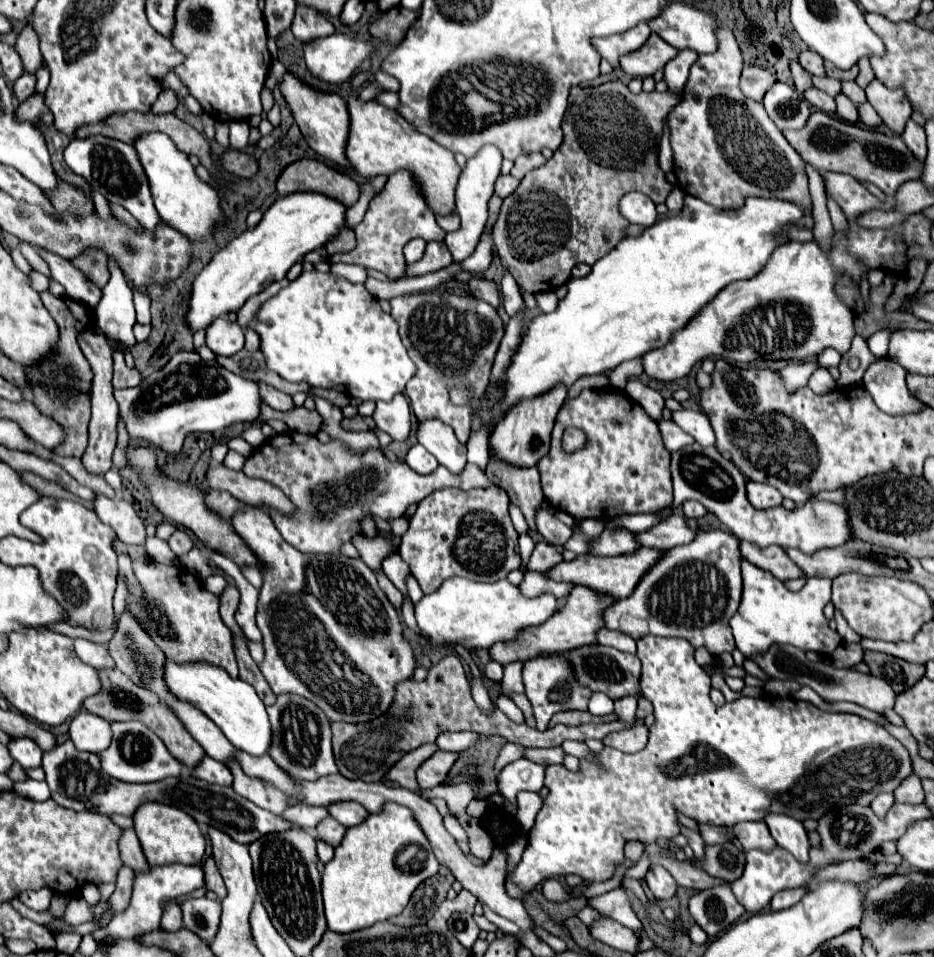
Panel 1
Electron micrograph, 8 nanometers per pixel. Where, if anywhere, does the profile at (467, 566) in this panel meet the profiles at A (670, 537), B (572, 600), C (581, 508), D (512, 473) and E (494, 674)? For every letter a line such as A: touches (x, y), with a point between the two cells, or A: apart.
A: apart
B: apart
C: apart
D: touches (504, 491)
E: apart

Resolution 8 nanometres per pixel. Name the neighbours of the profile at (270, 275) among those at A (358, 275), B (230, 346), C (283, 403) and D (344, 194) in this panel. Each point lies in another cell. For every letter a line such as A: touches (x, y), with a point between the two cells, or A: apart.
A: apart
B: touches (214, 320)
C: apart
D: touches (316, 191)

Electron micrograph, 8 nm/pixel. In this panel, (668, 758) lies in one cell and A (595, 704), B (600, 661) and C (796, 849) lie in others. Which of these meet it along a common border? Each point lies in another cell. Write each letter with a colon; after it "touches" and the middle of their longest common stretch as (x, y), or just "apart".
A: apart
B: touches (640, 672)
C: touches (782, 813)

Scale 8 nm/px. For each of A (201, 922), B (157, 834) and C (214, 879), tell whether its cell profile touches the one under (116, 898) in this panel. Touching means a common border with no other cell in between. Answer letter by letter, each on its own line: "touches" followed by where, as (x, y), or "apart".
A: apart
B: apart
C: apart

